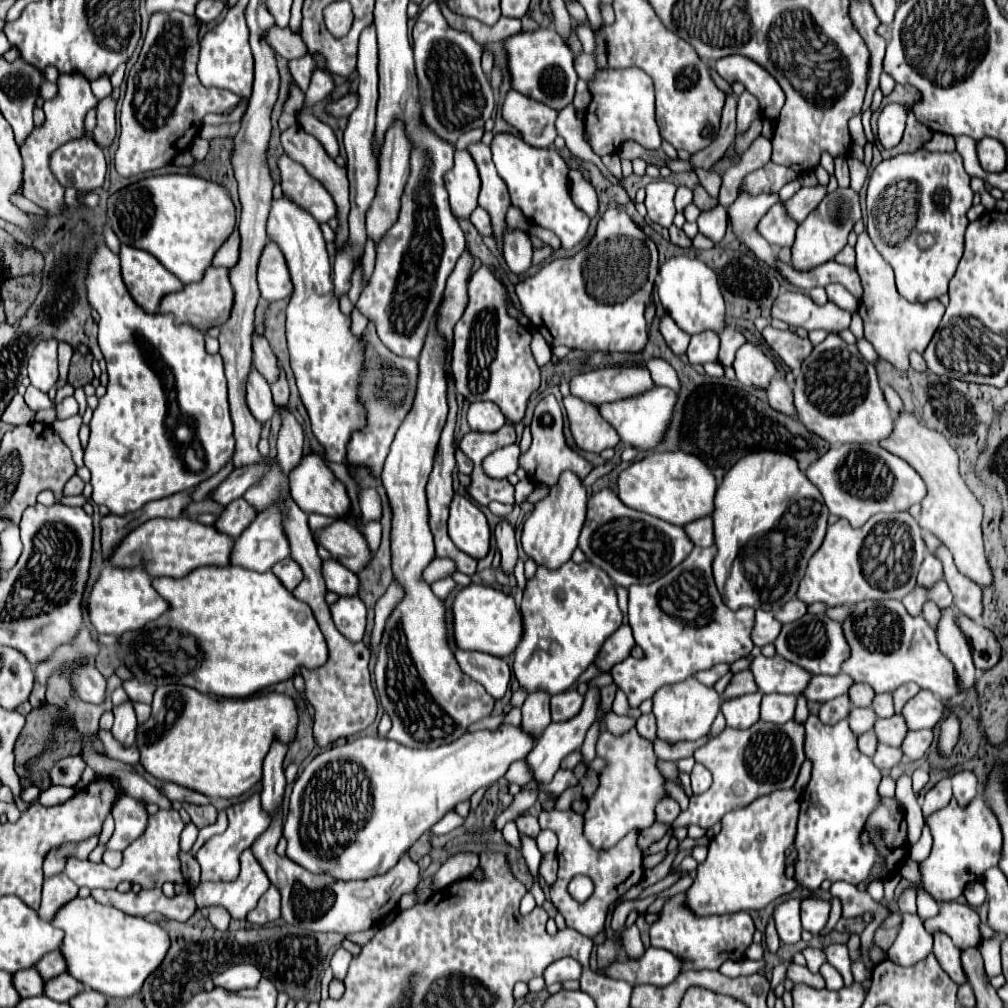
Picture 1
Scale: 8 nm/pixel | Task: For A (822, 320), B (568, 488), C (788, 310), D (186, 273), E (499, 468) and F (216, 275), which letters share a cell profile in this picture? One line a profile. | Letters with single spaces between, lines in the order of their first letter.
A C
B
D
E
F

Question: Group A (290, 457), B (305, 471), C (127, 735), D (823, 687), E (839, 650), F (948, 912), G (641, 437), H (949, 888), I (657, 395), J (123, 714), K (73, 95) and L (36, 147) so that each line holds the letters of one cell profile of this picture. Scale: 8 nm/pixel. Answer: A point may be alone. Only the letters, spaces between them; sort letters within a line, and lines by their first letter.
A
B
C J
D
E
F
G I
H
K L

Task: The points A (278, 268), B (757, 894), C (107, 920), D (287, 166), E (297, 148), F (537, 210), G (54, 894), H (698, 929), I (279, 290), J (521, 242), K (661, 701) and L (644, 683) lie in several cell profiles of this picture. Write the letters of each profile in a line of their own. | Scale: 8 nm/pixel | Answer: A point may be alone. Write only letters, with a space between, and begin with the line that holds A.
A I
B
C
D
E
F
G
H
J
K
L

